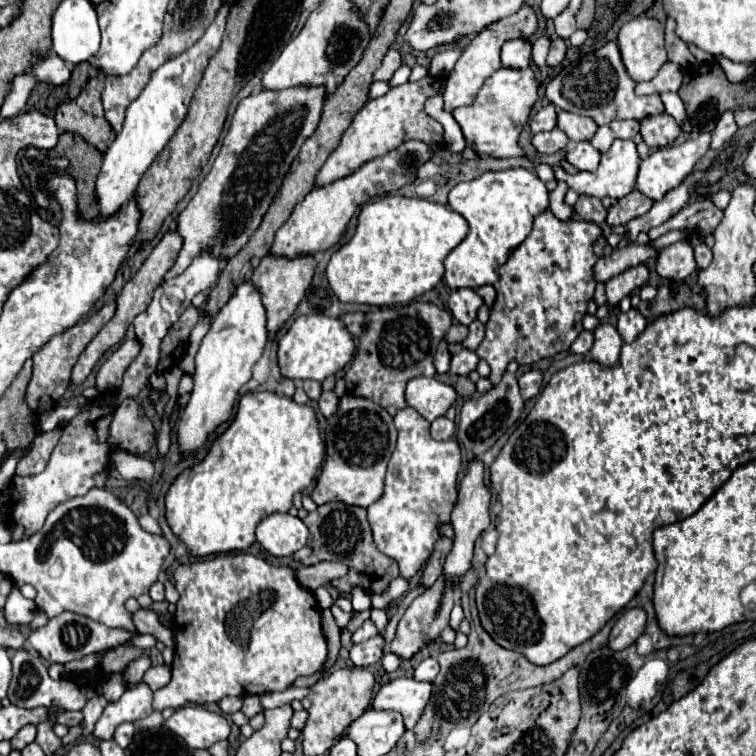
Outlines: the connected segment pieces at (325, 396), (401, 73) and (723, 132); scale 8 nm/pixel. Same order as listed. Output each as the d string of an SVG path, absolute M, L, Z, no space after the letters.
M323 391L321 393L321 397L319 397L319 411L325 417L331 417L337 411L337 405L339 405L339 397L335 395L335 391Z
M401 65L401 67L395 71L395 75L391 77L391 81L389 81L389 83L391 83L393 87L403 85L403 83L407 83L409 75L411 75L411 67L409 67L409 65Z
M725 111L713 131L713 141L711 141L711 149L721 149L725 147L737 133L737 123L733 119L733 111Z

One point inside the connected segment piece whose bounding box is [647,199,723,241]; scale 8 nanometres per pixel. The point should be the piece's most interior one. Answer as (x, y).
(704, 215)

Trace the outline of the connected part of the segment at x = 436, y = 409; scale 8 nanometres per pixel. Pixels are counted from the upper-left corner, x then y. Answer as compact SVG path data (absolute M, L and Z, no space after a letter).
M413 377L405 389L405 401L429 423L443 417L455 403L457 393L451 385L439 383L433 377Z

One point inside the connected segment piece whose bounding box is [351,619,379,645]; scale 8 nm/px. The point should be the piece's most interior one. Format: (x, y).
(367, 630)

